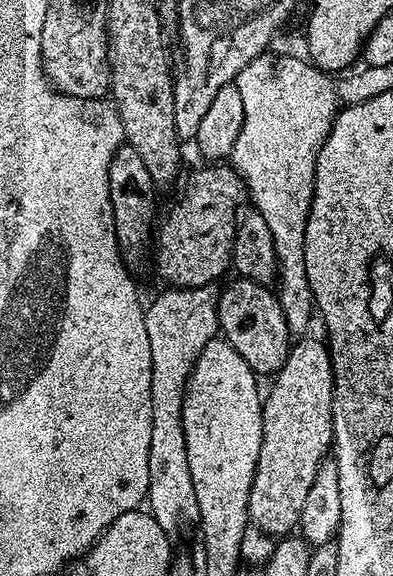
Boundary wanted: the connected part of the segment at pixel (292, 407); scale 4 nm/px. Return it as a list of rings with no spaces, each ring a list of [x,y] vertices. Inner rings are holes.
[[[313,334],[302,335],[298,340],[301,341],[290,347],[287,362],[272,377],[273,385],[263,396],[263,446],[259,446],[255,482],[251,482],[250,521],[274,536],[288,535],[298,527],[311,482],[315,482],[315,474],[333,446],[333,363],[329,345],[324,339],[316,340]]]

